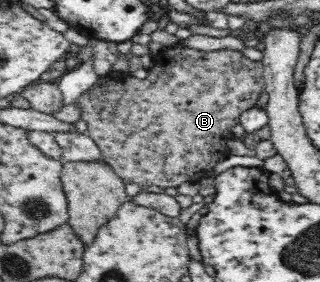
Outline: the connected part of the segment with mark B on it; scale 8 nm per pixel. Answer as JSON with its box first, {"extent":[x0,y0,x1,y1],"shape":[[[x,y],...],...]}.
{"extent":[73,45,265,189],"shape":[[[182,45],[161,48],[155,56],[152,55],[152,58],[153,65],[147,69],[147,75],[143,79],[136,78],[130,73],[109,72],[105,82],[98,81],[94,83],[94,85],[91,85],[86,91],[83,91],[73,103],[75,103],[75,106],[78,108],[80,121],[86,123],[85,133],[97,145],[102,161],[112,167],[121,177],[125,185],[134,183],[134,185],[138,185],[138,187],[142,189],[150,187],[150,185],[156,185],[156,187],[161,188],[177,188],[179,185],[182,185],[182,183],[186,183],[186,181],[195,183],[205,176],[214,174],[213,167],[216,165],[216,162],[230,155],[230,151],[226,153],[210,153],[210,149],[212,149],[218,141],[233,139],[233,134],[228,133],[228,131],[232,131],[232,127],[240,124],[239,119],[241,113],[250,109],[250,106],[253,106],[255,102],[258,101],[260,91],[265,87],[263,65],[261,61],[252,61],[240,51],[234,51],[232,49],[198,51],[198,49],[189,49]]]}

